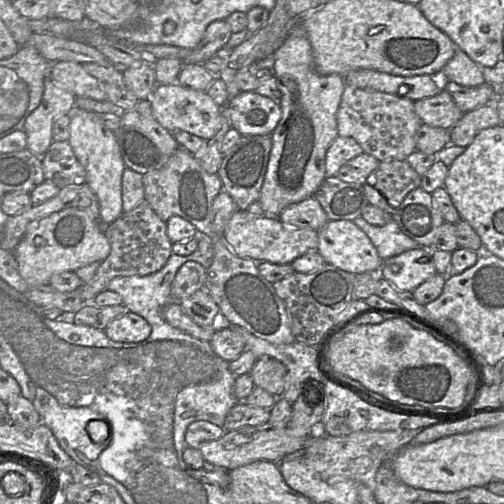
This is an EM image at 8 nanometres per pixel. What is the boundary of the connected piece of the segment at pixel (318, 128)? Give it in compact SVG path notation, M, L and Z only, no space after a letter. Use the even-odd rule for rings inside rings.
M299 23L287 35L280 47L273 53L273 56L274 76L278 79L278 87L281 91L279 105L282 116L270 135L272 149L259 197L263 208L263 216L266 218L278 218L281 211L287 206L313 196L326 178L326 152L332 142L338 137L336 114L346 87L343 76L339 74L320 75L315 71L312 46L305 33L299 27Z

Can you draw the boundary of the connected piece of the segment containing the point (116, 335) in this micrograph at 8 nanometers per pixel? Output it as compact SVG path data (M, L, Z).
M130 311L111 321L104 330L108 338L123 343L142 342L151 332L151 325L140 315Z

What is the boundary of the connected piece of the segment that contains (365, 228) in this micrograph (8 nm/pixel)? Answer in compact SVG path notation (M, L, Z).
M361 217L352 222L370 238L382 260L421 247L418 242L404 234L394 220L383 226L371 225Z

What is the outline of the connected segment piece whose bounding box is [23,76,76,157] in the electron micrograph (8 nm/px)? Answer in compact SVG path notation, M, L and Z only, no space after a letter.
M46 77L39 106L26 118L23 131L27 136L27 148L42 157L53 142L52 126L62 115L70 115L76 97Z

